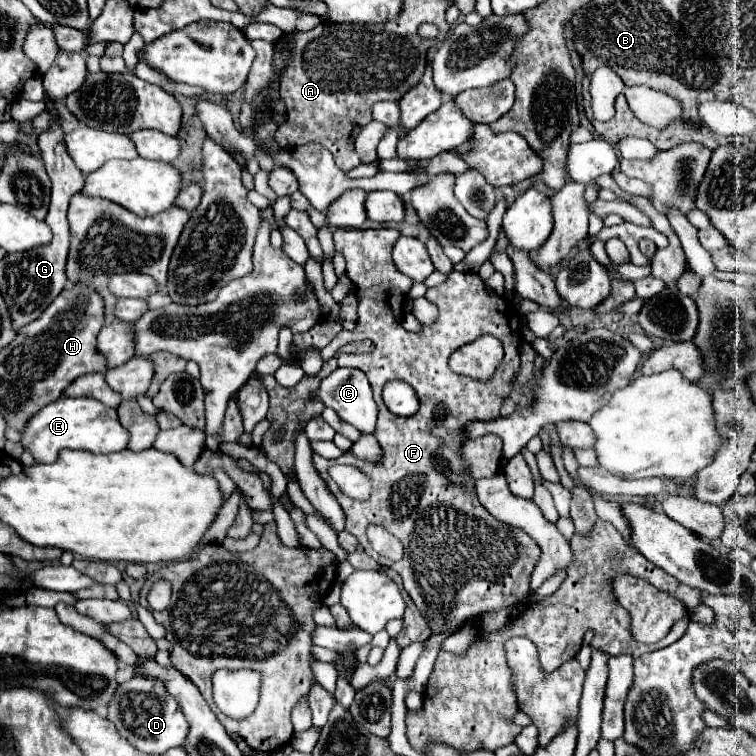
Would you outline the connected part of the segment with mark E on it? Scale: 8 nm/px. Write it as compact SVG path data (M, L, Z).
M60 397L56 403L44 407L36 417L30 419L30 427L22 433L22 445L28 447L38 463L58 461L62 449L88 449L92 453L112 453L124 451L128 447L130 435L118 421L118 413L112 407L96 399L72 399Z

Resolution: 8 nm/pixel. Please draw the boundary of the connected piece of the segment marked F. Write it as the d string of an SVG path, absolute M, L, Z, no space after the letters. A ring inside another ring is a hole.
M336 229L334 231L334 243L336 251L344 255L346 259L346 275L356 287L358 297L358 321L354 331L340 331L332 343L328 343L322 349L322 359L328 361L338 353L338 349L350 341L370 339L374 341L374 351L366 355L358 355L356 361L338 361L340 367L356 367L366 373L372 389L374 389L374 401L378 403L378 425L376 425L376 439L384 451L384 459L380 463L366 463L352 455L352 451L346 451L346 455L338 459L324 459L318 453L314 453L314 467L326 481L328 489L334 493L338 503L342 505L346 513L346 531L358 537L358 541L364 545L366 553L376 559L380 565L390 567L398 571L402 577L406 577L404 587L406 591L414 589L414 595L410 595L424 619L428 621L432 633L458 633L466 621L472 621L474 617L482 617L488 613L498 613L502 609L508 609L530 593L530 577L534 567L540 561L540 547L538 543L522 529L506 525L502 521L496 521L490 517L490 513L482 507L482 503L476 497L476 479L468 473L468 463L462 457L462 447L468 439L466 425L470 421L494 421L500 417L500 407L504 399L512 391L512 381L516 379L516 373L520 369L520 356L518 346L522 342L520 332L520 319L512 303L508 299L498 297L494 293L488 293L484 281L476 273L462 273L452 271L448 281L442 283L442 319L438 319L432 327L424 327L419 333L408 333L402 327L402 307L404 299L412 287L412 281L404 277L394 261L392 261L392 247L400 233L396 229ZM482 335L494 335L500 339L506 355L500 367L496 369L496 375L492 381L480 383L466 377L456 377L456 373L448 367L448 357L460 349L466 343L472 343L474 339ZM388 381L406 381L412 385L412 389L420 397L420 411L414 417L396 417L392 415L384 401L382 401L382 389ZM348 463L358 467L362 473L366 473L372 481L372 495L366 501L344 497L344 493L338 489L338 485L328 477L328 469L332 465ZM368 525L380 525L384 529L390 529L394 537L398 537L404 545L404 559L394 563L388 559L378 559L378 553L370 549L370 541L366 537Z

